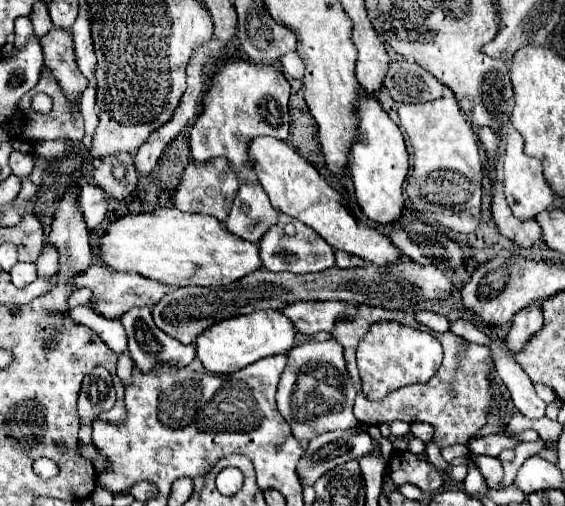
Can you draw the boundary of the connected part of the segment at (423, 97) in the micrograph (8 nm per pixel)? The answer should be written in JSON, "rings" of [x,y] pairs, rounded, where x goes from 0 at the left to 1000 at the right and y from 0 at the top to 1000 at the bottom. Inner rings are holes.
{"rings":[[[692,125],[678,164],[703,204],[752,204],[784,192],[784,168],[738,125]]]}

